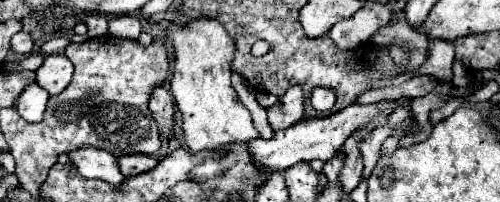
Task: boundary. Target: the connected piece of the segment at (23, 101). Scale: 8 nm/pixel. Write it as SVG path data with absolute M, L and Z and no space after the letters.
M29 84L17 98L17 112L27 122L41 122L47 108L47 100L49 100L49 94L41 86Z

